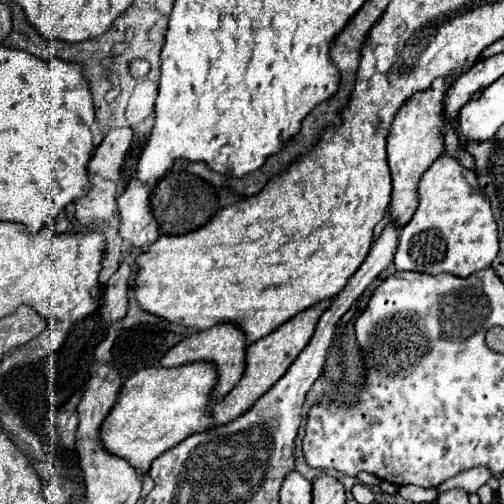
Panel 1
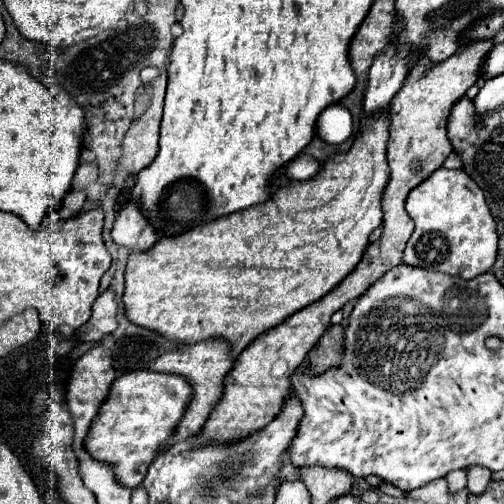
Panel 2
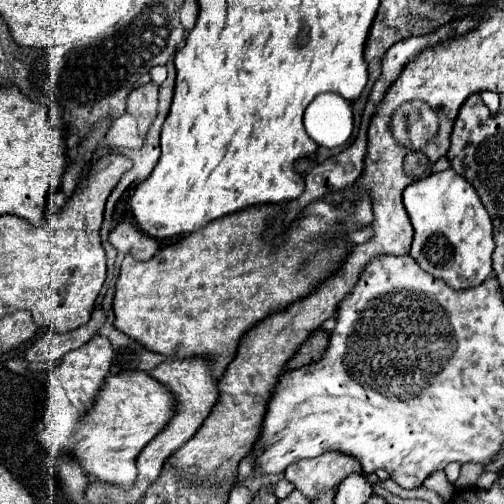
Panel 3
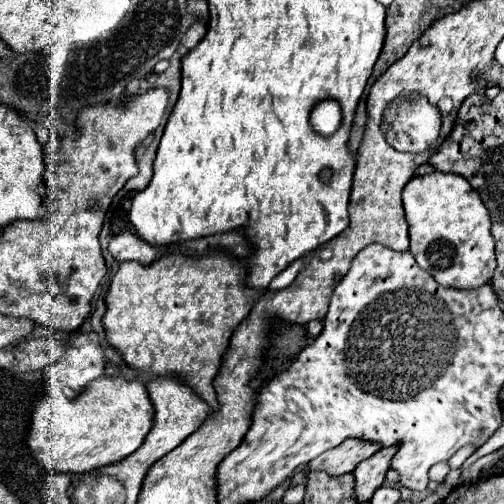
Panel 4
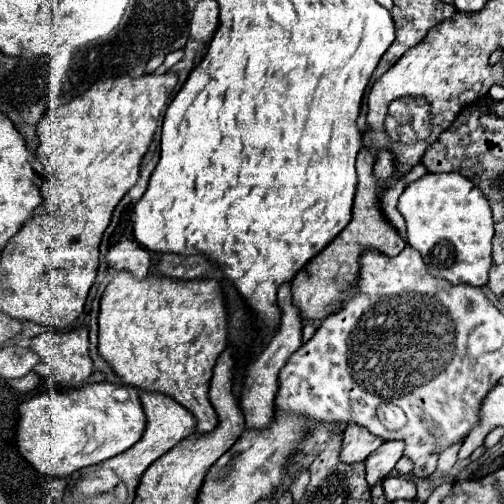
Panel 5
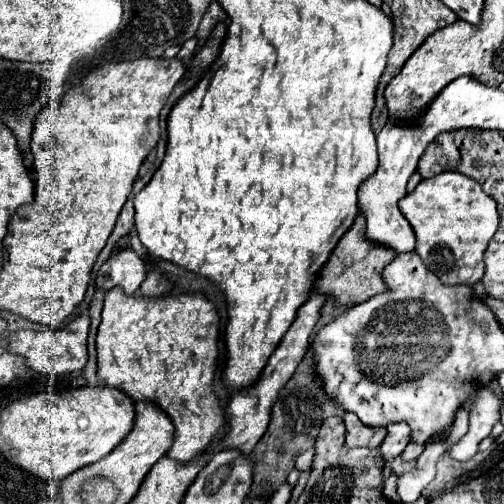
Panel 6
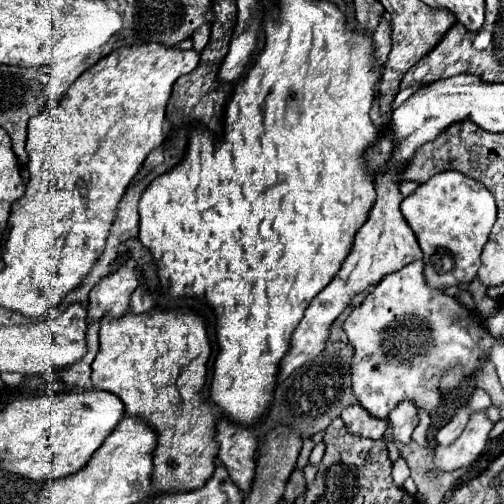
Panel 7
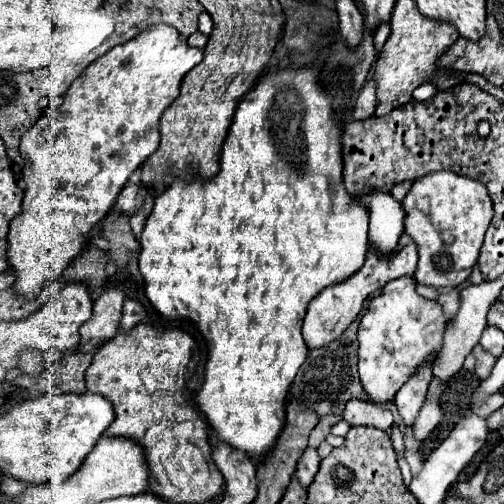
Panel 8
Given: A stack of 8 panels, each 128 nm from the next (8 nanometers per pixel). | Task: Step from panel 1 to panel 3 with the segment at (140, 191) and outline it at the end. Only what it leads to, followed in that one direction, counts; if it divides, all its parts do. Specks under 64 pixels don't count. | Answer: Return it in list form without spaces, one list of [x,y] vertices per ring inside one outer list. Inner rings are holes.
[[[122,222],[110,232],[110,244],[124,254],[132,254],[136,260],[150,260],[156,250],[158,242],[152,236],[142,234],[134,222]]]

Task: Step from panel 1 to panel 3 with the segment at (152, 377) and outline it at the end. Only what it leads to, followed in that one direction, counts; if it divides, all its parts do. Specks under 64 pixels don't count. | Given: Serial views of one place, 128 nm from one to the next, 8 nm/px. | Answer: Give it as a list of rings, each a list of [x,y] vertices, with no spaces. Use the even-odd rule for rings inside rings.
[[[54,372],[47,375],[44,400],[44,428],[38,434],[45,453],[56,459],[60,454],[72,456],[84,468],[104,482],[114,482],[122,488],[130,488],[136,480],[136,456],[142,448],[168,424],[174,414],[172,396],[144,372],[124,372],[108,376],[106,384],[98,390],[94,404],[86,414],[70,402],[66,388]]]

